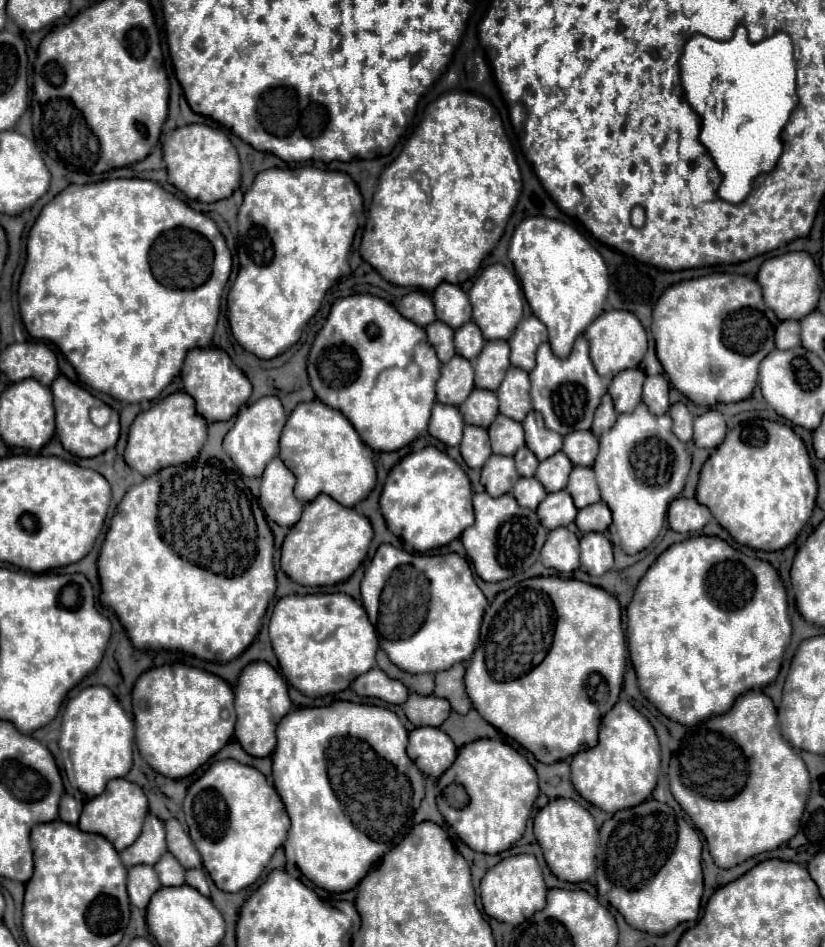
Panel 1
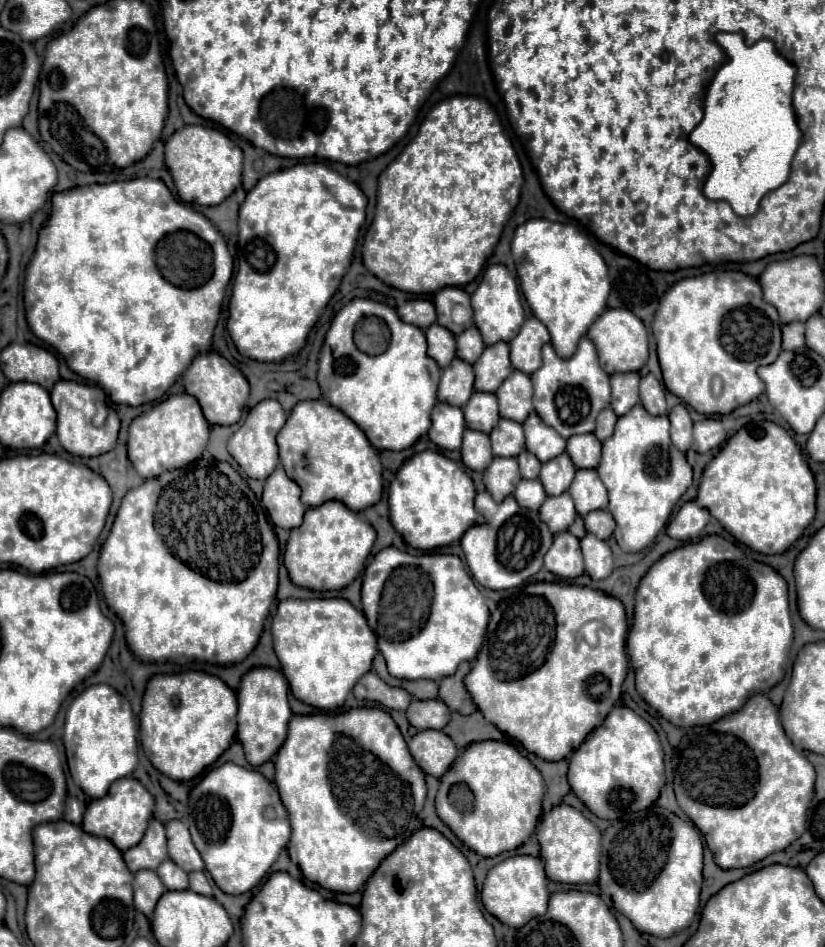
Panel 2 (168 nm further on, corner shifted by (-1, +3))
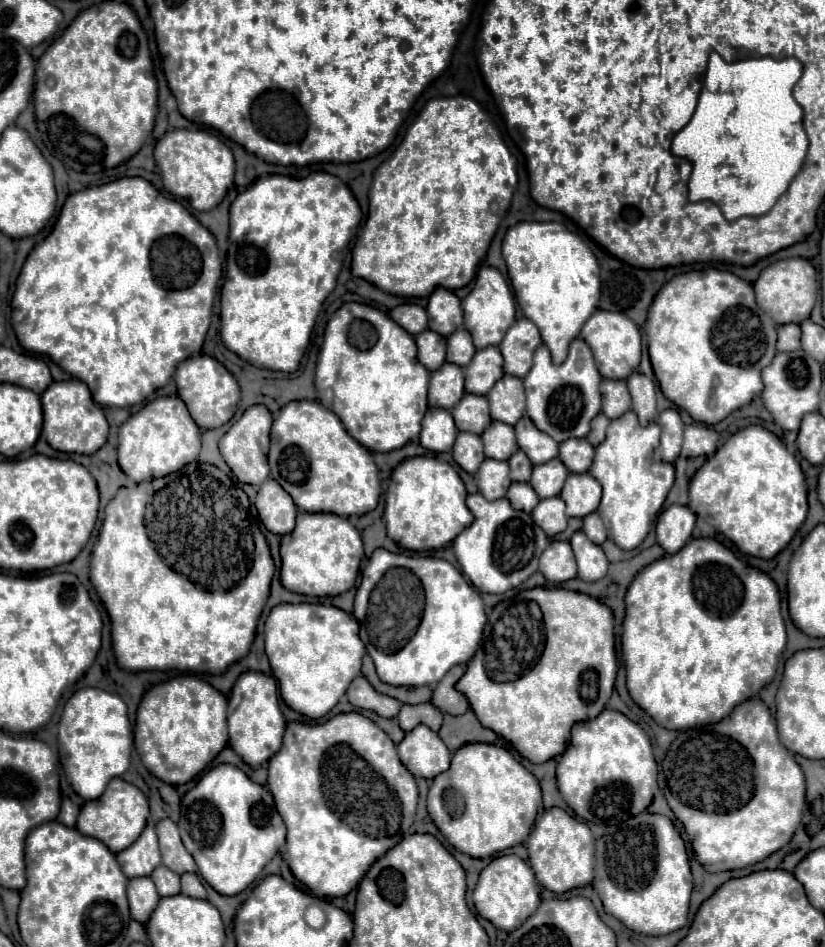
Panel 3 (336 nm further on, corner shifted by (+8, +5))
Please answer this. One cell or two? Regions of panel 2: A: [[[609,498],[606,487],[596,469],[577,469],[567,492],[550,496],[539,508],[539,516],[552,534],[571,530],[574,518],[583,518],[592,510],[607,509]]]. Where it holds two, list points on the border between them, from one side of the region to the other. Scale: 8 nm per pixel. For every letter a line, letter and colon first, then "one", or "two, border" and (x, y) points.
A: two, border (568, 491), (574, 504), (578, 517)

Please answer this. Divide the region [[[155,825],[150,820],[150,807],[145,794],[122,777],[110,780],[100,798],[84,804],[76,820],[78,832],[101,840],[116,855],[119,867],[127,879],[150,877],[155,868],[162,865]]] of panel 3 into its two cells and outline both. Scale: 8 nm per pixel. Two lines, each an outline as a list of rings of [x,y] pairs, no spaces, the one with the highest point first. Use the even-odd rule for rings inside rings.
[[[117,777],[109,781],[100,798],[88,801],[81,807],[76,820],[76,830],[84,836],[101,840],[113,854],[117,855],[135,843],[149,820],[150,807],[145,794],[122,777]]]
[[[149,820],[135,843],[116,855],[119,867],[127,879],[150,877],[155,868],[162,865],[155,825],[156,823]]]

